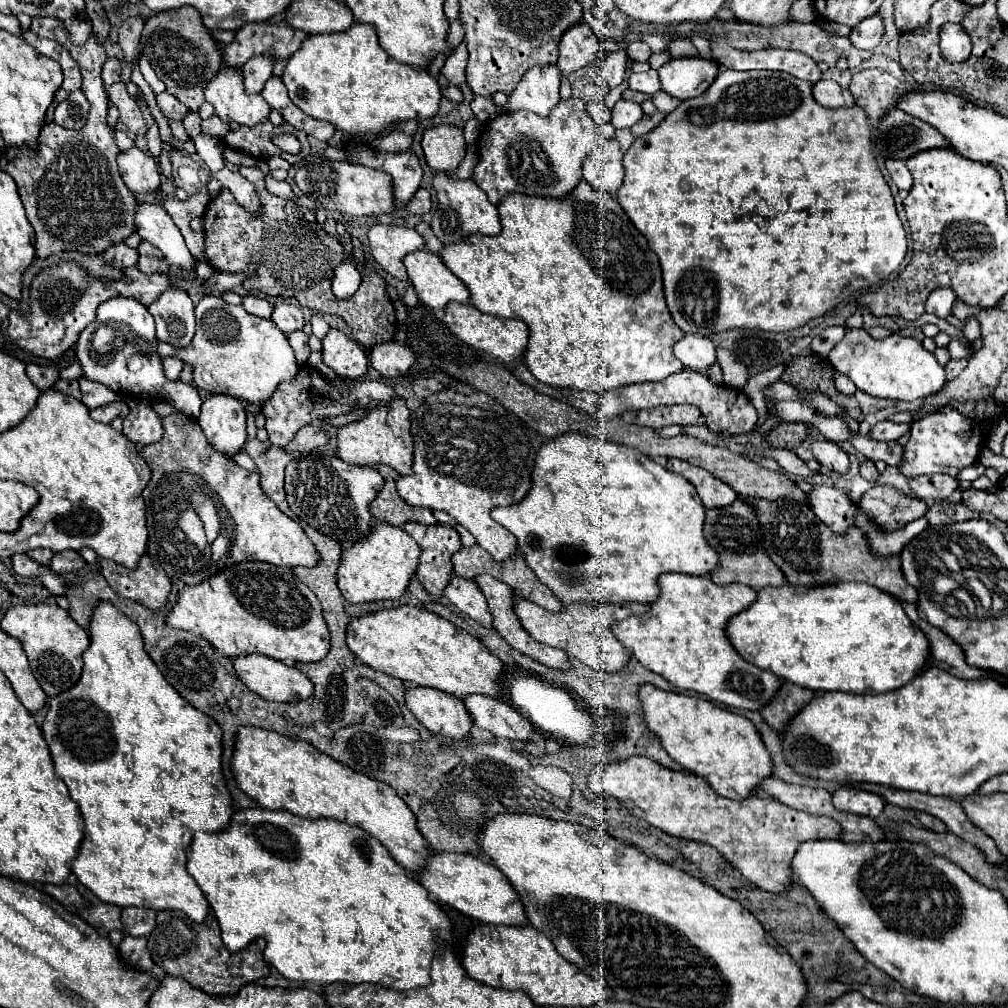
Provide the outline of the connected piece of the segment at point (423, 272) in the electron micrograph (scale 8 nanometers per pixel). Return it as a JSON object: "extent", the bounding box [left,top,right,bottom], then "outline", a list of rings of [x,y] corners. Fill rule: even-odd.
{"extent":[403,251,469,309],"outline":[[[417,251],[405,257],[403,265],[419,295],[419,301],[433,309],[445,309],[447,303],[467,303],[469,289],[461,283],[431,251]]]}

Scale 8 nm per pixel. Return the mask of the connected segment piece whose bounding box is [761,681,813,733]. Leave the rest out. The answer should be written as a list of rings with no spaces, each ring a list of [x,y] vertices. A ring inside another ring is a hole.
[[[783,681],[771,703],[761,709],[761,717],[769,727],[781,733],[781,725],[785,725],[785,721],[789,721],[789,717],[793,717],[793,713],[797,713],[797,709],[809,699],[813,699],[811,689]]]

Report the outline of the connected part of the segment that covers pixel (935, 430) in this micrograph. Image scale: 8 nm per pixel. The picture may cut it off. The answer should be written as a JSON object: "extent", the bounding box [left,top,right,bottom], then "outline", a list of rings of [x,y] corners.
{"extent":[899,407,987,477],"outline":[[[943,407],[939,413],[925,415],[923,419],[911,423],[911,439],[905,445],[905,463],[899,467],[907,477],[945,473],[957,477],[957,473],[979,461],[981,449],[987,441],[987,425],[973,421],[971,417],[959,413],[955,407]]]}

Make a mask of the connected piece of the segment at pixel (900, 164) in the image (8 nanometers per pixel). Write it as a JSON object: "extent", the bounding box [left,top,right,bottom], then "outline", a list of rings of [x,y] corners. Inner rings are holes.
{"extent":[885,159,913,191],"outline":[[[887,159],[885,165],[887,165],[887,171],[889,171],[893,183],[895,183],[899,189],[909,191],[911,185],[913,185],[913,177],[911,177],[911,173],[909,173],[905,161],[899,161],[899,159]]]}

